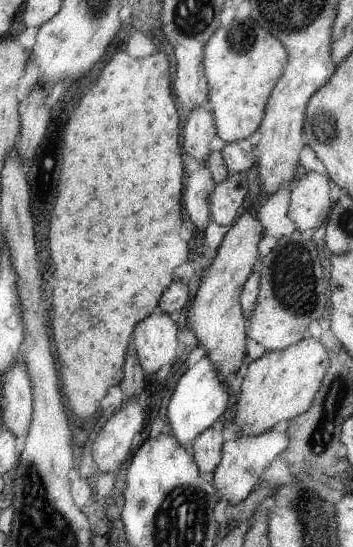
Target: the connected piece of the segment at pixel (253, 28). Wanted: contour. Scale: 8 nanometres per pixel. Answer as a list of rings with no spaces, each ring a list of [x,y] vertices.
[[[233,20],[229,26],[221,26],[204,47],[204,76],[208,83],[207,105],[212,112],[216,135],[226,143],[233,143],[251,136],[260,129],[268,99],[275,84],[288,64],[288,55],[283,44],[271,33],[265,32],[255,20]]]

